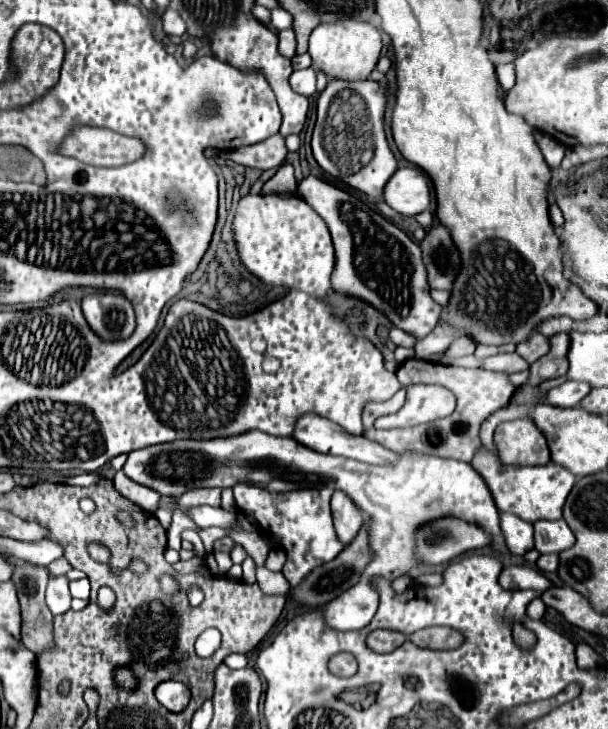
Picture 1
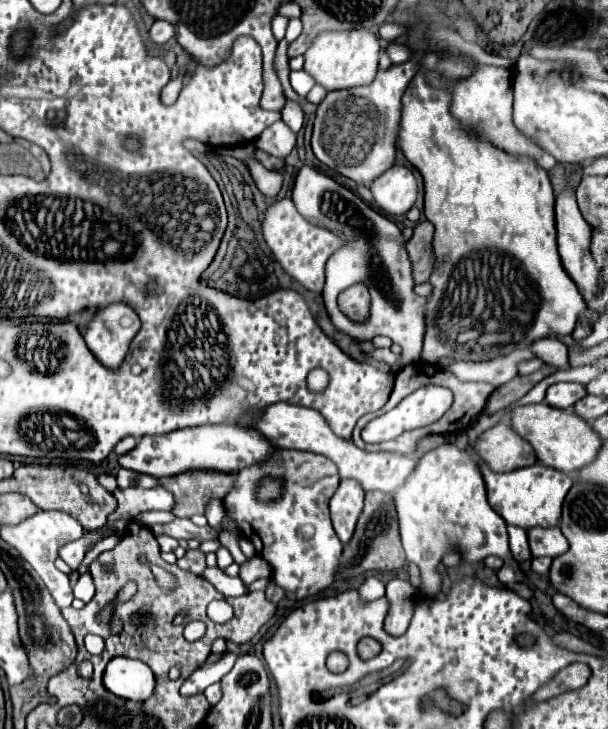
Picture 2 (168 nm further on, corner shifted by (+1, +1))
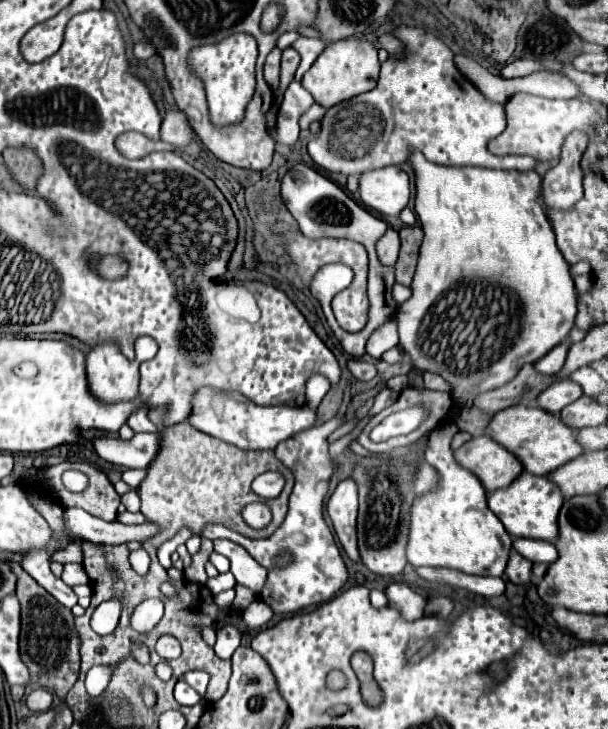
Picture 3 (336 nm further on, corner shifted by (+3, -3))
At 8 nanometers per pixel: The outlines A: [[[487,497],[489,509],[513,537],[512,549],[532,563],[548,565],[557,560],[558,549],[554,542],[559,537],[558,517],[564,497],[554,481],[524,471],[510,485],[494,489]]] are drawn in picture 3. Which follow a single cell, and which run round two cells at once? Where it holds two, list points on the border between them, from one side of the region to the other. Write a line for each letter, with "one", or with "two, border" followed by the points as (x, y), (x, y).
A: two, border (513, 538), (540, 538), (553, 543)

